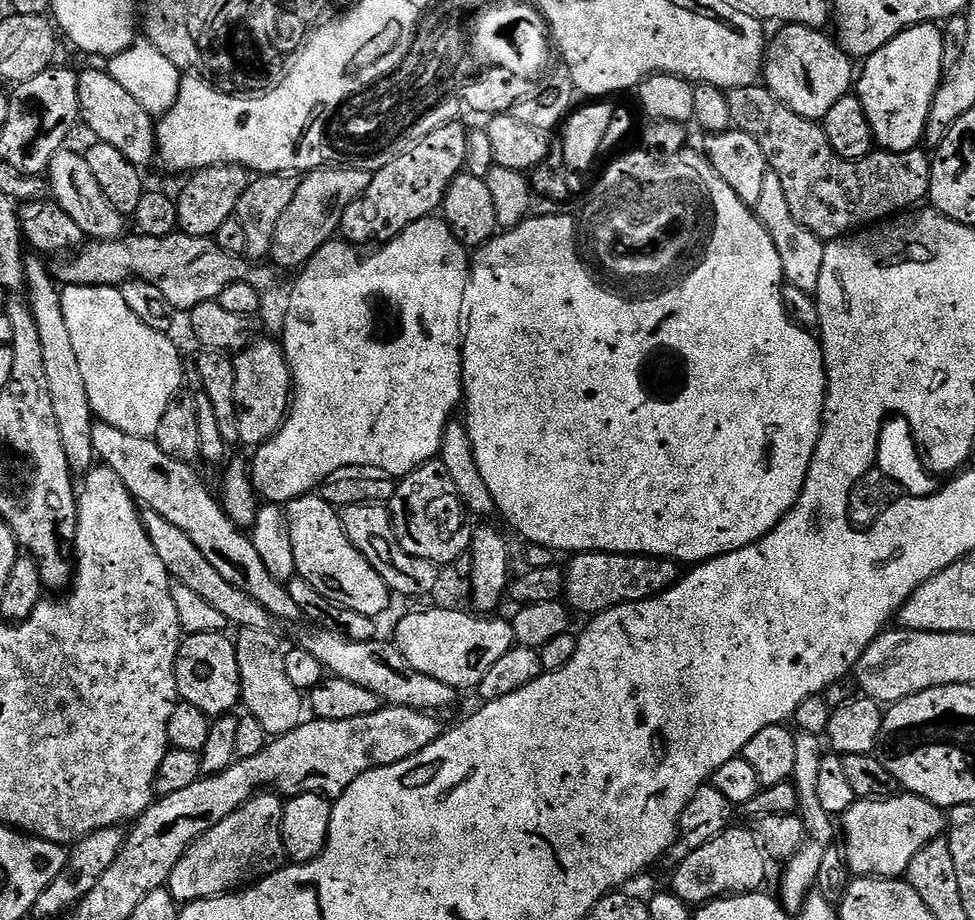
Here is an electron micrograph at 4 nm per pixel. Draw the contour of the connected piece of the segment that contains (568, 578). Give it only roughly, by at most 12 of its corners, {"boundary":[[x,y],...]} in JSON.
{"boundary":[[581,552],[564,596],[599,614],[673,588],[682,568],[659,556]]}

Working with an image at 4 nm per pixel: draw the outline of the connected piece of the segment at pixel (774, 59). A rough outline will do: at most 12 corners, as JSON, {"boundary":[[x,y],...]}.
{"boundary":[[785,24],[763,83],[823,122],[853,91],[853,61],[823,31]]}

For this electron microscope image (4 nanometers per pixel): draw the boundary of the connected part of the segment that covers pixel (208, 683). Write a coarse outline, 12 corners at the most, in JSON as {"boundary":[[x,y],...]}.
{"boundary":[[185,635],[180,700],[210,718],[241,703],[236,645]]}

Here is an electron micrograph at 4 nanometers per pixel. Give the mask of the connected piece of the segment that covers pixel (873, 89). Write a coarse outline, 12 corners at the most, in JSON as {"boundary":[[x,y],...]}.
{"boundary":[[916,24],[863,61],[855,95],[885,152],[921,147],[944,33]]}

